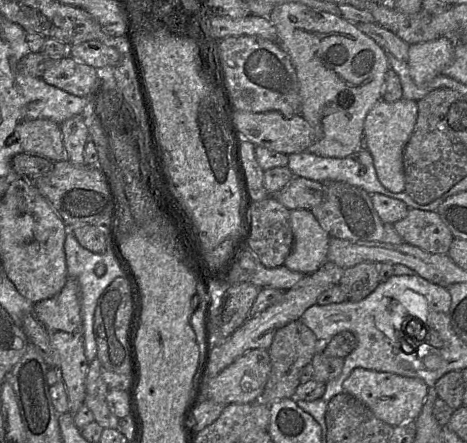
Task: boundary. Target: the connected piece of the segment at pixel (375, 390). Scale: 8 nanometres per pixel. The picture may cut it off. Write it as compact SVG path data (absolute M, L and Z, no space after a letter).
M355 368L343 382L343 389L367 406L379 420L396 427L415 421L422 410L428 386L420 378Z

